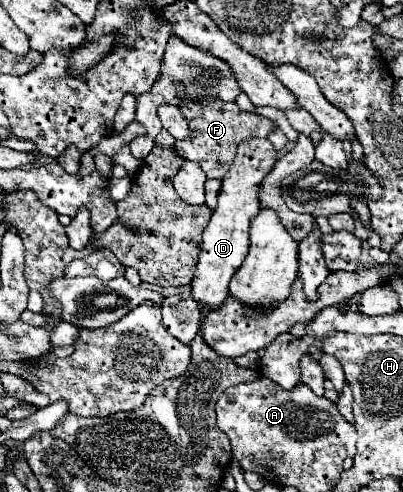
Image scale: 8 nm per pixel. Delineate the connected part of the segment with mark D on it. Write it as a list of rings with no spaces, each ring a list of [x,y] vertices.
[[[249,139],[237,147],[237,157],[229,173],[223,177],[219,205],[203,231],[199,263],[191,279],[191,295],[199,303],[199,309],[217,311],[229,297],[229,281],[249,251],[249,225],[251,219],[259,213],[259,183],[273,169],[275,161],[277,153],[273,151],[269,139]]]

